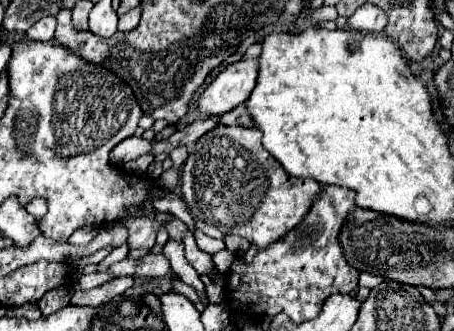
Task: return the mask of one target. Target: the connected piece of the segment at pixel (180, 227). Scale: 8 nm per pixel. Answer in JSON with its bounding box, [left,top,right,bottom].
[165,219,187,241]

